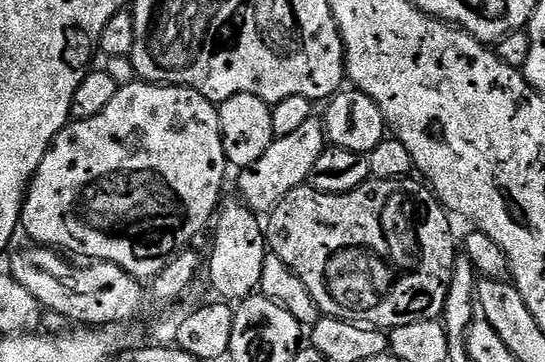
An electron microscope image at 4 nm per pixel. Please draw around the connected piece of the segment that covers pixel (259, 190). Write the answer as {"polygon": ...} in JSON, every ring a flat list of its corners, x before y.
{"polygon":[[314,117,303,121,295,133,287,133,287,137,274,138,273,144,255,161,255,165,240,168,237,174,237,191,240,202,250,207,258,216,268,216,275,210,279,201,297,187,308,184,311,169,315,169,315,161,327,150,325,124]]}

